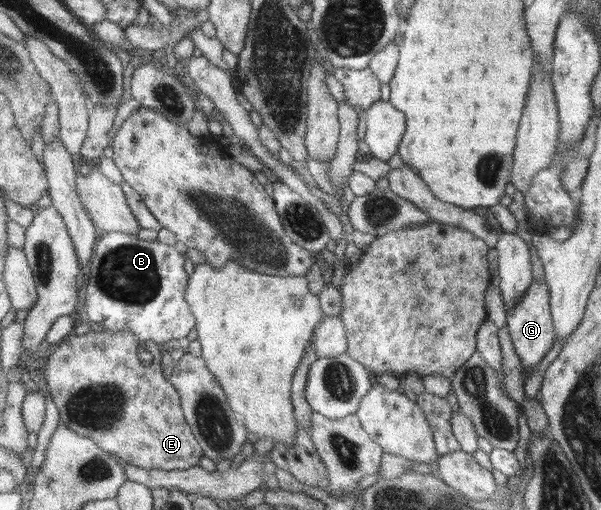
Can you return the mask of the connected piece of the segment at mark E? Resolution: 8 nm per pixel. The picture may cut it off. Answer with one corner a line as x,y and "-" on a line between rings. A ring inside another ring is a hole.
90,329
86,335
65,338
51,355
44,368
44,381
50,390
54,405
58,408
60,423
74,433
92,439
100,449
120,462
131,463
146,469
188,469
197,465
203,457
197,439
186,423
178,390
166,380
160,361
160,345
144,342
144,348
154,359
143,365
138,358
140,340
130,330
110,331

